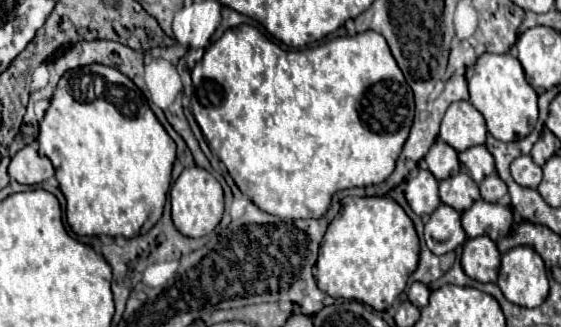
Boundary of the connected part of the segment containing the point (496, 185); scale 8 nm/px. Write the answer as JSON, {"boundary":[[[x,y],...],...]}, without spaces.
{"boundary":[[[491,173],[489,177],[485,177],[479,183],[479,187],[481,187],[481,197],[485,201],[497,203],[507,195],[507,185],[505,185],[505,181],[501,181],[501,177],[497,177],[497,173]]]}

